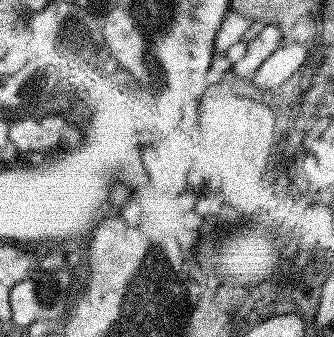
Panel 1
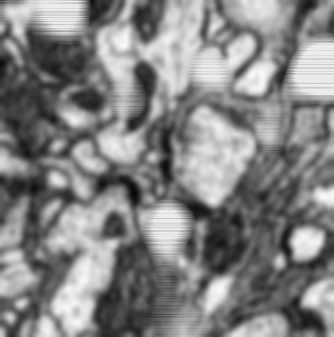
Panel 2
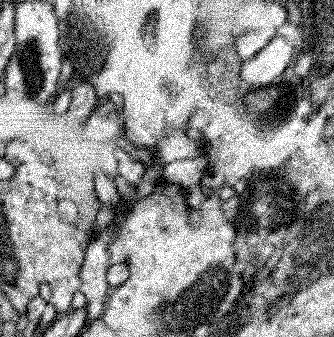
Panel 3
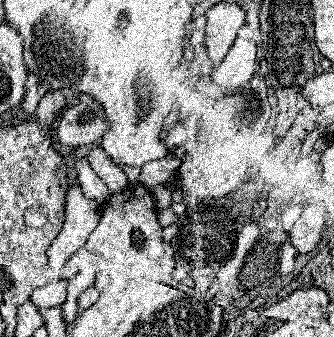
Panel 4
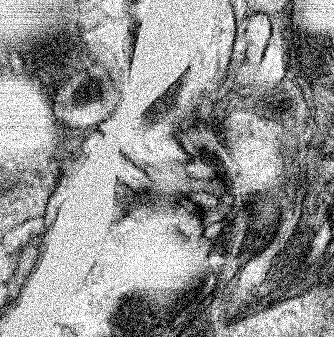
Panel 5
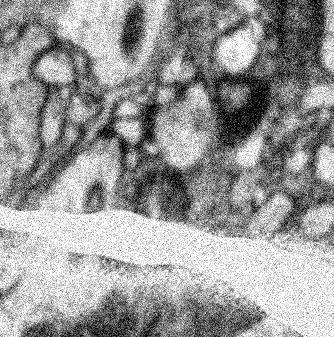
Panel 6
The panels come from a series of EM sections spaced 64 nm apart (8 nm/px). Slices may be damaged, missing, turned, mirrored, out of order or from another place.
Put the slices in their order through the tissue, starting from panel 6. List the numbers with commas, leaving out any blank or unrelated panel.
6, 3, 4, 5, 2, 1

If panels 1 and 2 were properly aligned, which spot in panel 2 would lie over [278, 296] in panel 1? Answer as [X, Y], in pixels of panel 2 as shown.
[256, 297]

